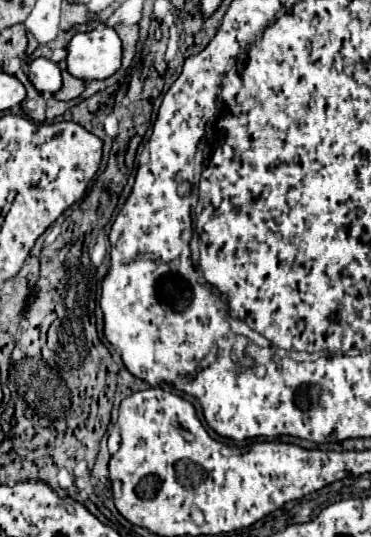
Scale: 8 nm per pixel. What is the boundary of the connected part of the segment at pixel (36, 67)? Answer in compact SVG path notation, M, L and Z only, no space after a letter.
M36 58L28 64L28 78L38 92L58 92L62 88L62 76L58 64L48 58Z

